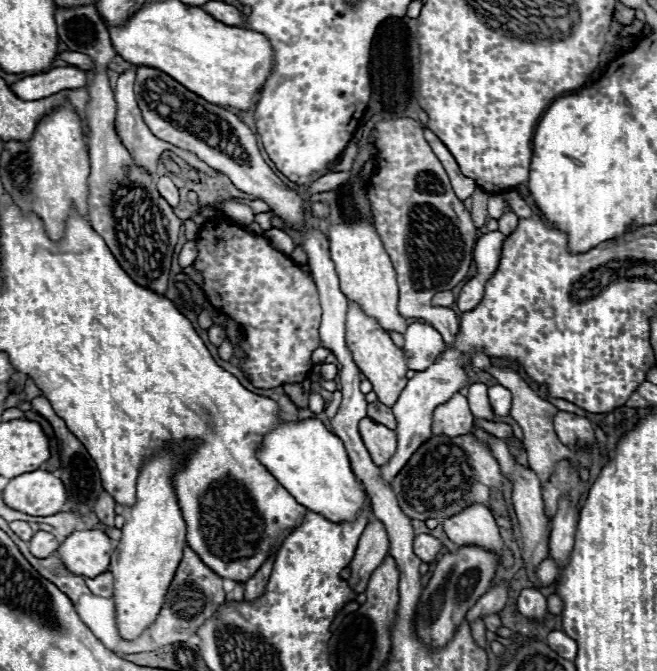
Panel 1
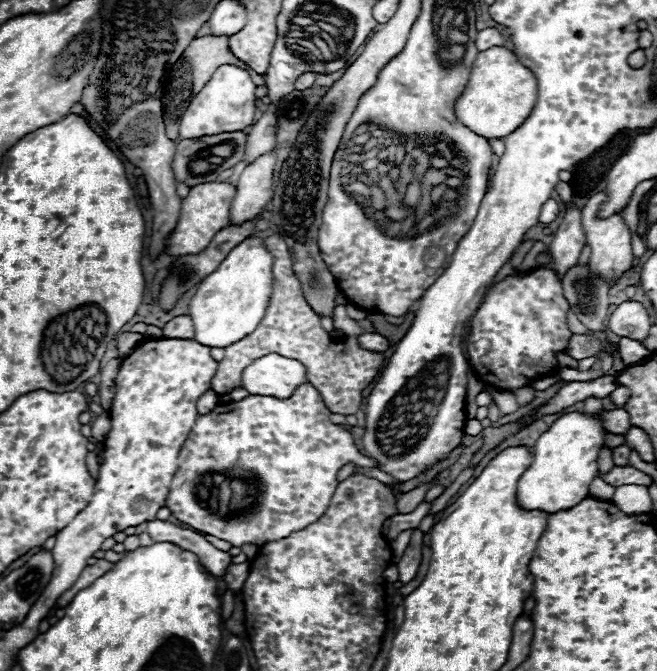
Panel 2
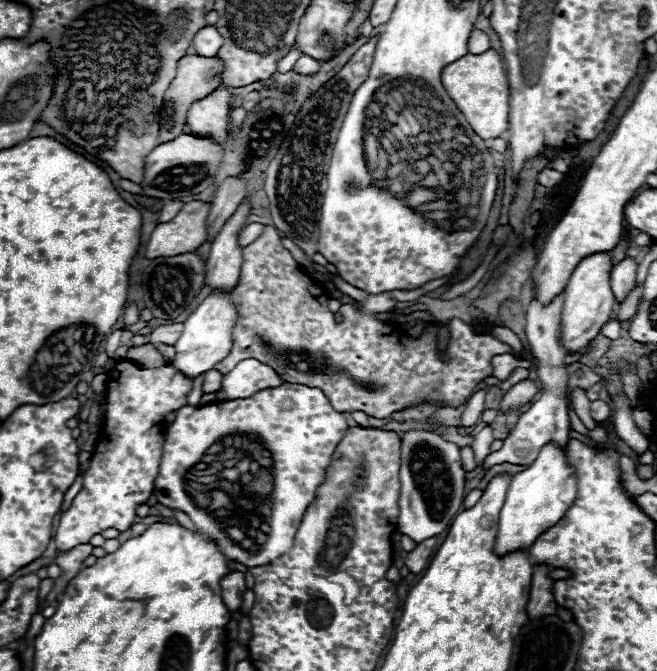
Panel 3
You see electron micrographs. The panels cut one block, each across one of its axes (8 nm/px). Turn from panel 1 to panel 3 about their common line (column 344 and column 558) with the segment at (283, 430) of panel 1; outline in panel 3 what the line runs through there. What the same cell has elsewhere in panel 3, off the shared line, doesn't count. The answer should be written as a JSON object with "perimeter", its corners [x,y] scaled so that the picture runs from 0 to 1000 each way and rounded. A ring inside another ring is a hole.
{"perimeter":[[[843,662],[828,665],[819,683],[813,686],[813,692],[795,700],[791,706],[779,709],[776,715],[770,748],[761,760],[761,775],[758,775],[758,796],[752,811],[755,826],[767,829],[782,820],[807,823],[819,799],[858,772],[865,754],[877,742],[877,733],[880,733],[877,709],[871,703],[871,694],[861,689],[861,674],[849,671]]]}

